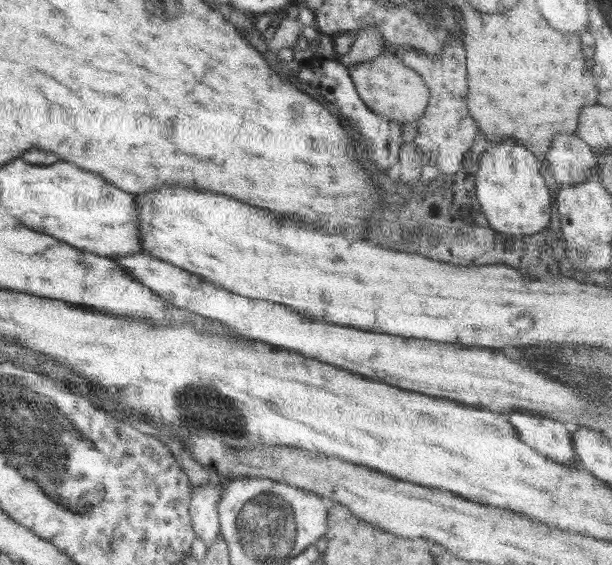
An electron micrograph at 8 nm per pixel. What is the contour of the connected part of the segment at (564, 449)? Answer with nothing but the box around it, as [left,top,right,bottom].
[508,409,577,465]

